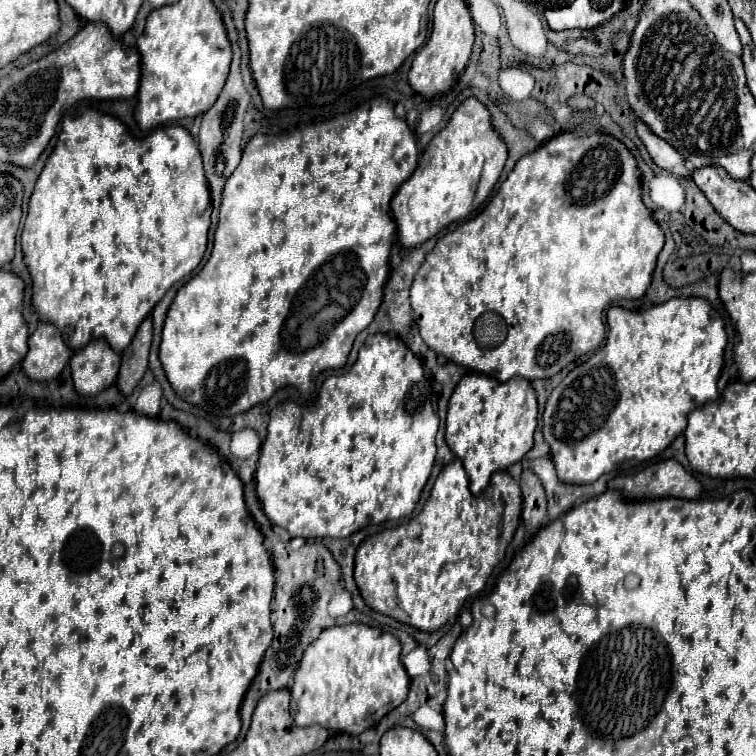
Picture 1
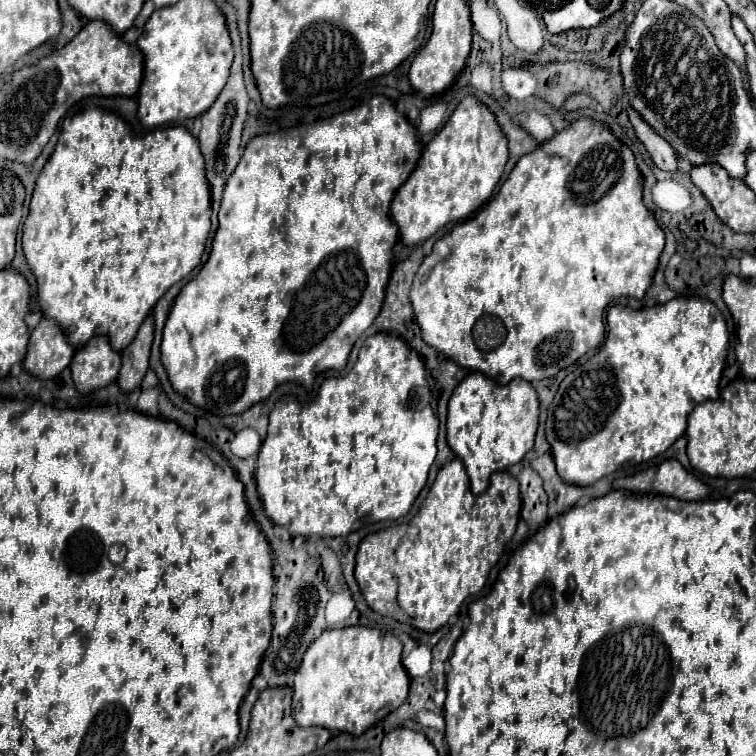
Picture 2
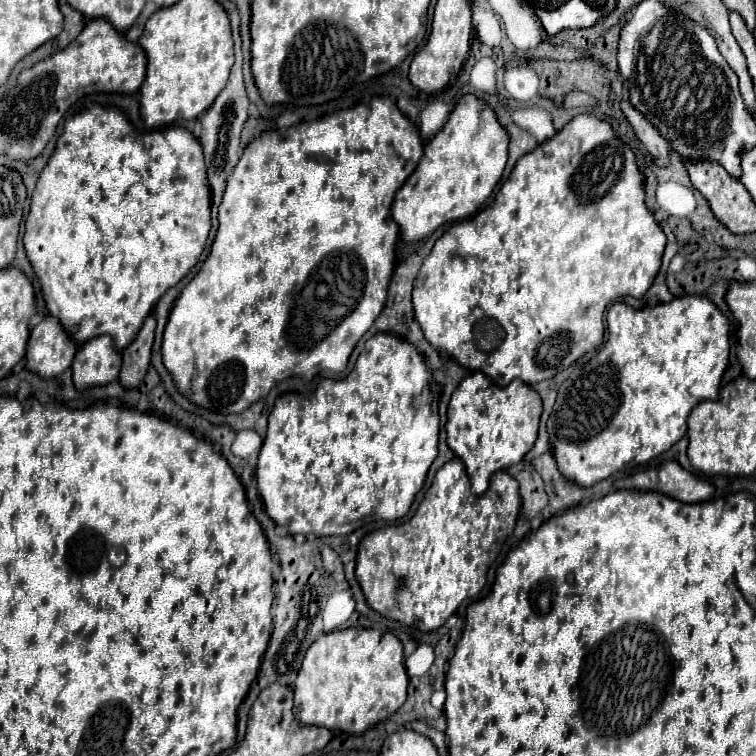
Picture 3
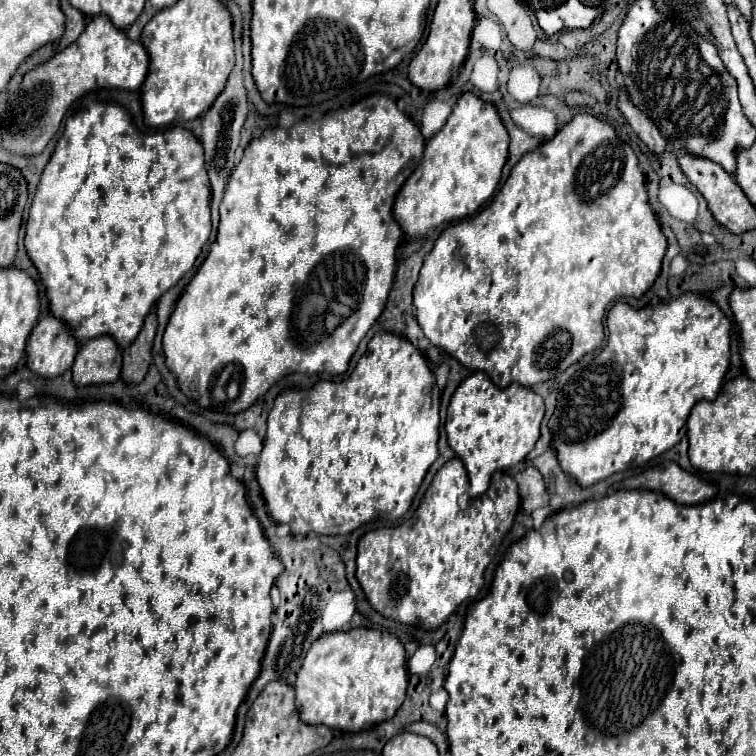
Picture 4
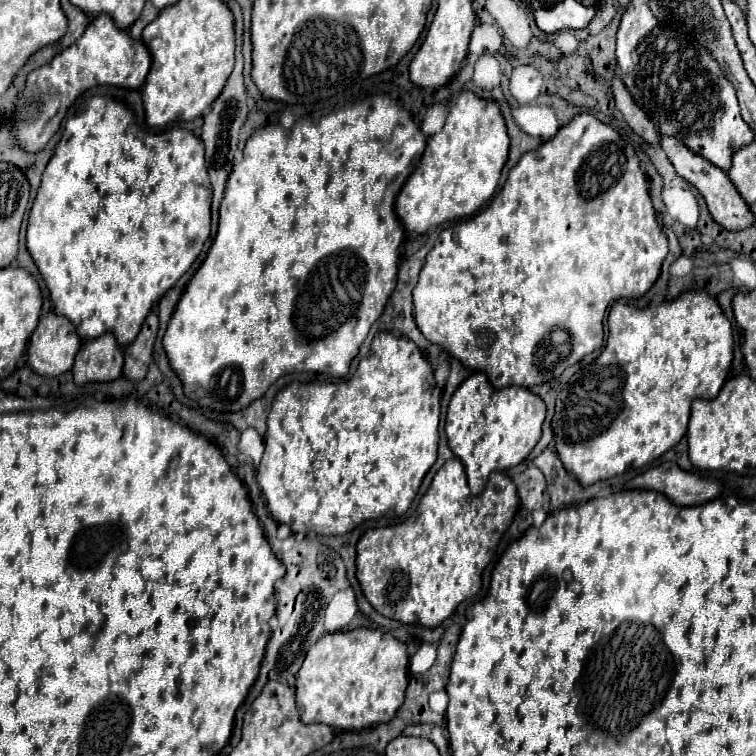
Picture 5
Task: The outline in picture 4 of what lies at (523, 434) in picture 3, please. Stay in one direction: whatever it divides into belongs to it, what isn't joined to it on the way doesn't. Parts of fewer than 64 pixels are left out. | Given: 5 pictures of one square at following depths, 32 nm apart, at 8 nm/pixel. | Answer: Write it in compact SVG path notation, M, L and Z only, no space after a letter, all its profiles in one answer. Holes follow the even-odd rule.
M474 372L456 388L444 428L450 448L466 466L472 496L486 492L488 480L496 470L508 470L524 460L540 436L542 416L542 398L534 390L516 382L508 388L498 388L488 376L484 376L484 372Z

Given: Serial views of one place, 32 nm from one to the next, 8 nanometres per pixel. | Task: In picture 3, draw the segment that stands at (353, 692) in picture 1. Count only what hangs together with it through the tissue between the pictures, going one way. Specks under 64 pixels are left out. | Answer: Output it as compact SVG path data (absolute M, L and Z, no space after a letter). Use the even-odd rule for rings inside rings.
M372 628L324 632L306 652L294 682L294 716L304 726L324 726L354 736L386 720L406 700L408 672L402 642Z

